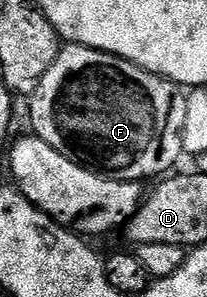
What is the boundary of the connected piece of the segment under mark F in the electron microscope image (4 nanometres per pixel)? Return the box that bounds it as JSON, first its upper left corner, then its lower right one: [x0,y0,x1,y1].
[29,43,182,183]

